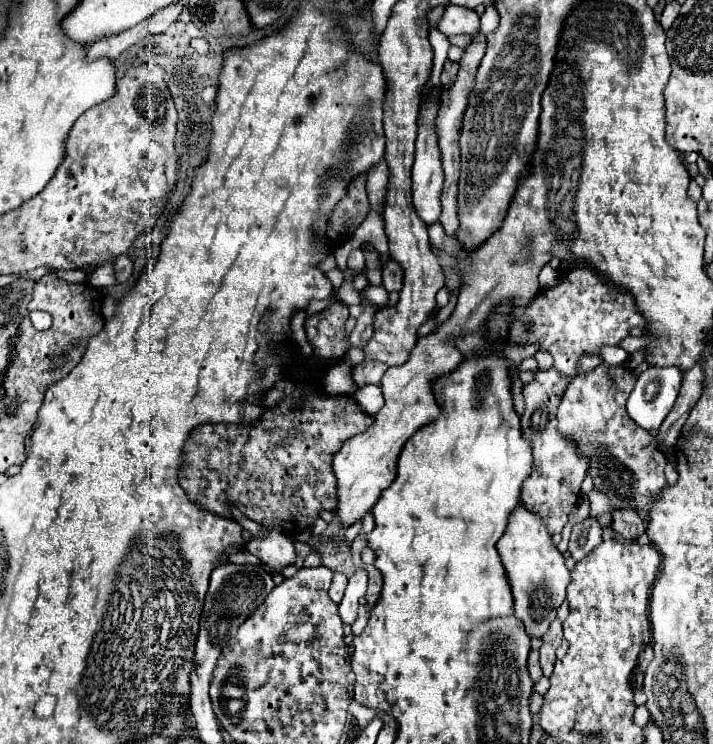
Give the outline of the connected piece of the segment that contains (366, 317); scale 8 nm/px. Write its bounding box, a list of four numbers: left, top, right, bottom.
[350,298,376,346]

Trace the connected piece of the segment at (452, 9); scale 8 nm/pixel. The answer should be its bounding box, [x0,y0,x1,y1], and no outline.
[436,4,480,36]

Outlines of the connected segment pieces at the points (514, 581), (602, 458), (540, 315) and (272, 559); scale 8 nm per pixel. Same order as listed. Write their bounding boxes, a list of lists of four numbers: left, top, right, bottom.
[[496,506,570,636],[558,364,666,512],[510,268,644,376],[246,528,296,570]]

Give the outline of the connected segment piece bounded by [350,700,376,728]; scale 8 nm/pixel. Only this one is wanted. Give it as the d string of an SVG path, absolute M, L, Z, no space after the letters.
M352 700L352 702L350 702L350 712L352 712L352 714L354 714L354 718L358 720L360 728L364 728L372 718L376 718L376 710L370 710L370 708L362 706L362 704L358 704L356 700Z

